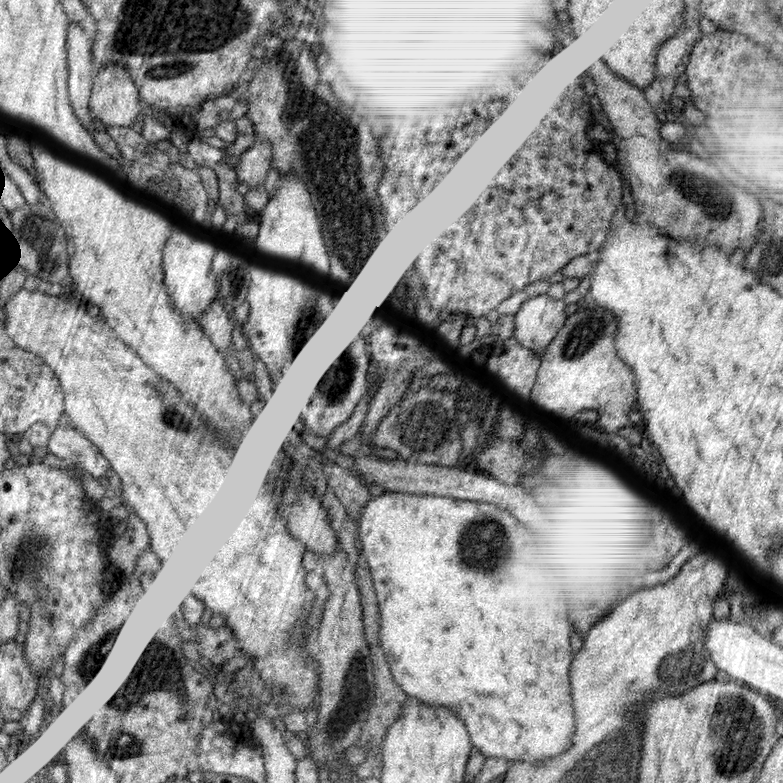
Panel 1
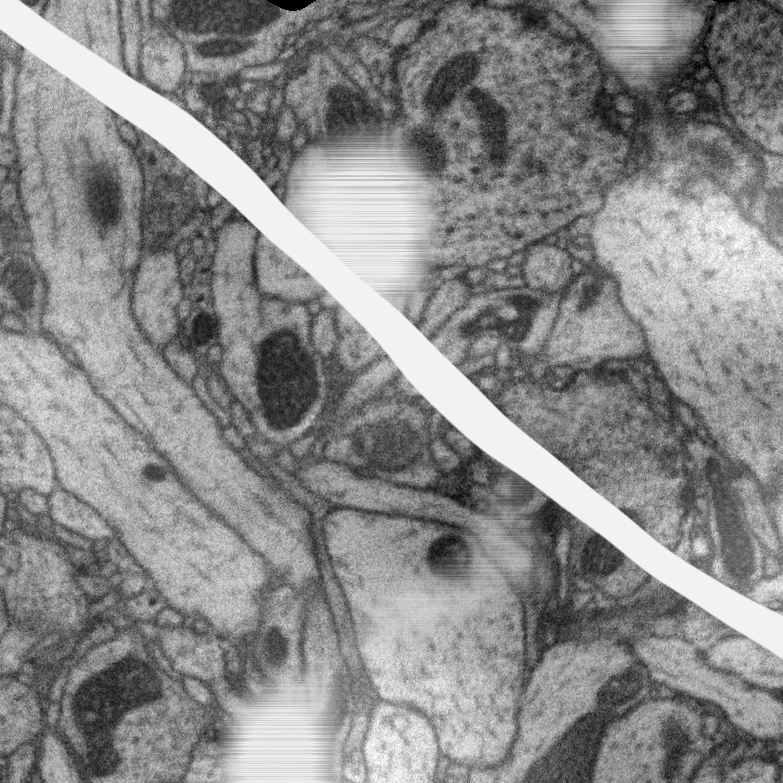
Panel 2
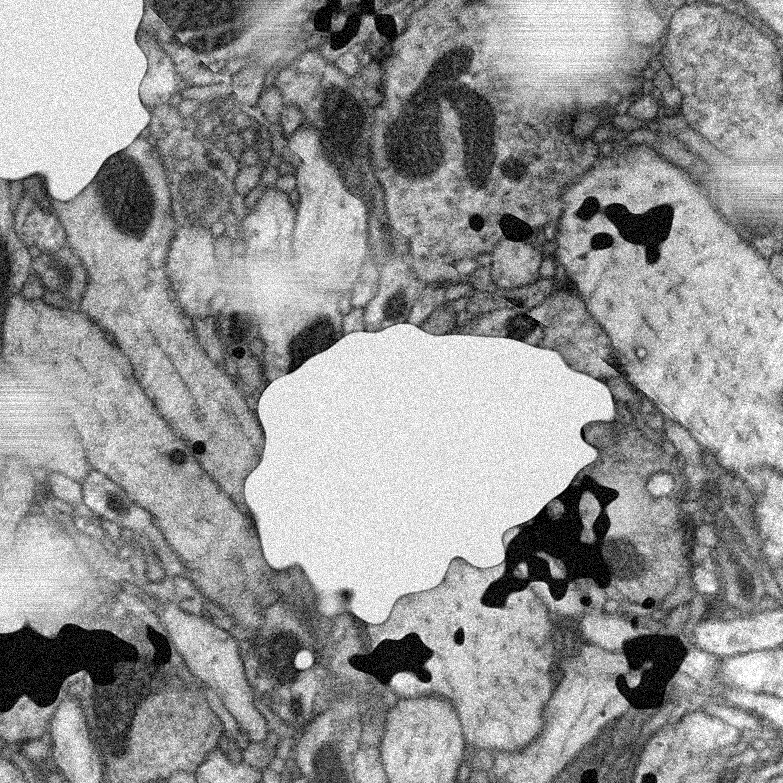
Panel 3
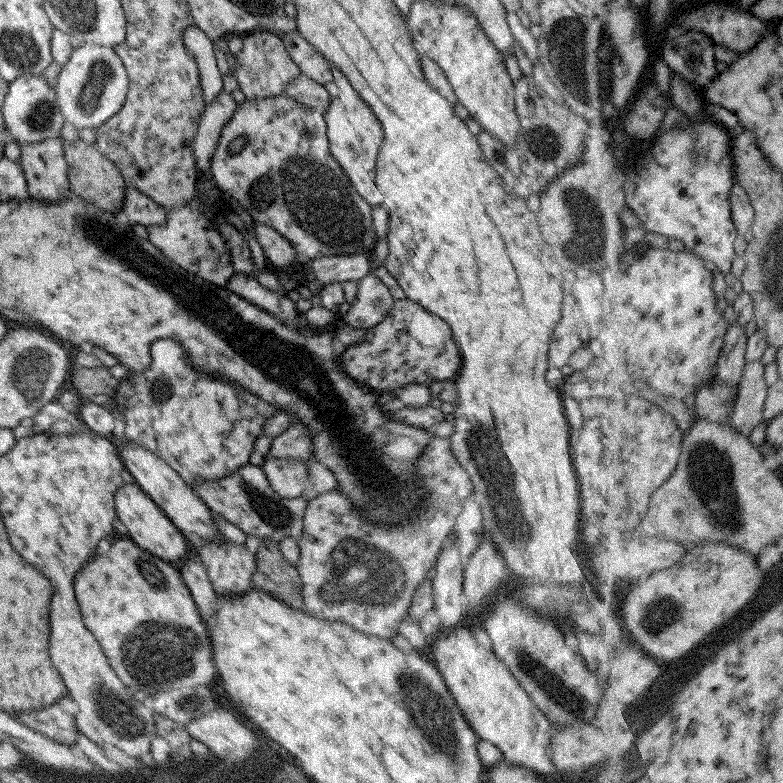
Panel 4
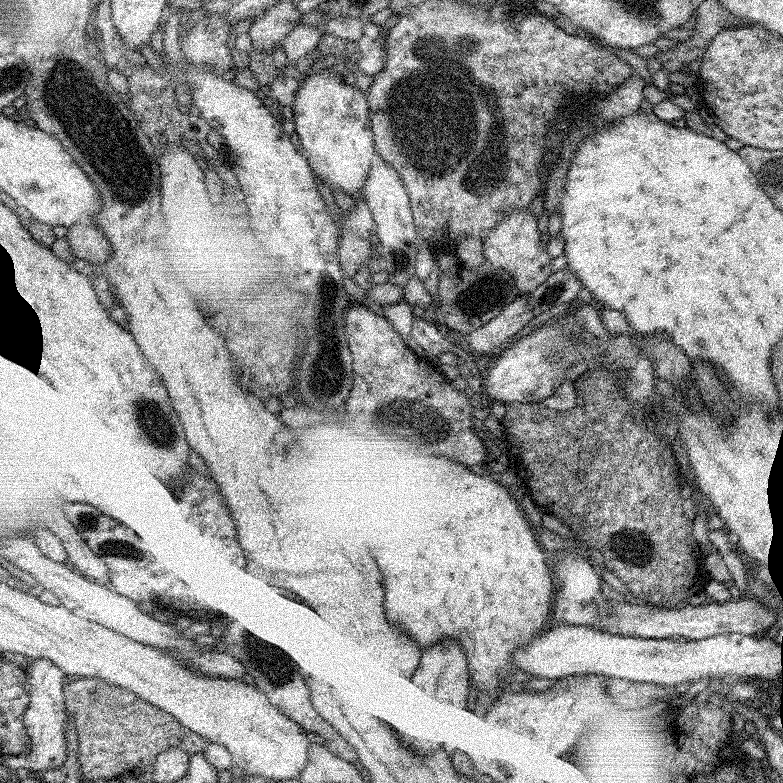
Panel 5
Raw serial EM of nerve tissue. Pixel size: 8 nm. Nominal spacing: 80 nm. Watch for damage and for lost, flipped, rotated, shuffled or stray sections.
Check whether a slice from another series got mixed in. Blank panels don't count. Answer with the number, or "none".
4

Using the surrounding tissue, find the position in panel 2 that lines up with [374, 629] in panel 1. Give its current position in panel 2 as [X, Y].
[352, 636]

